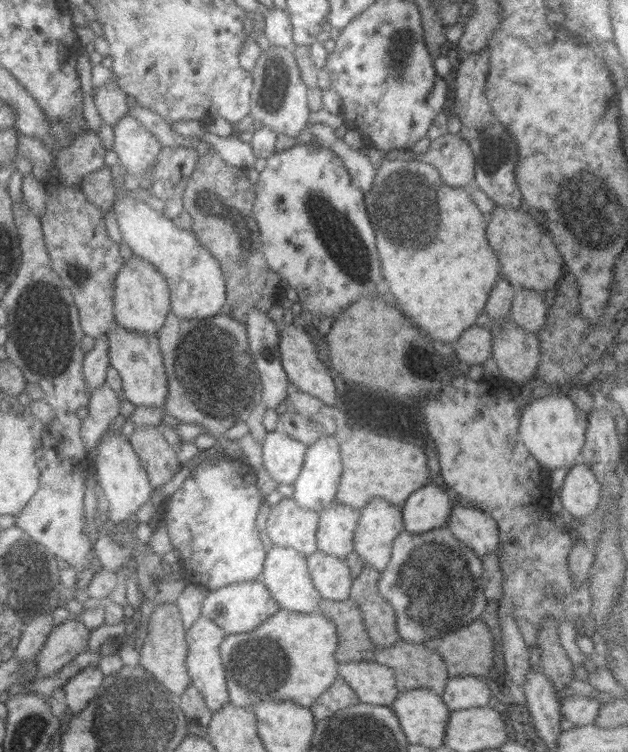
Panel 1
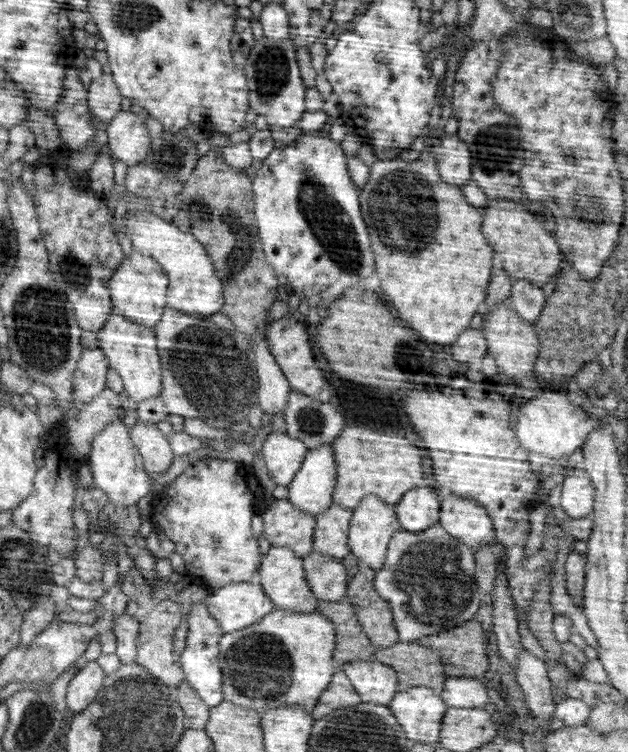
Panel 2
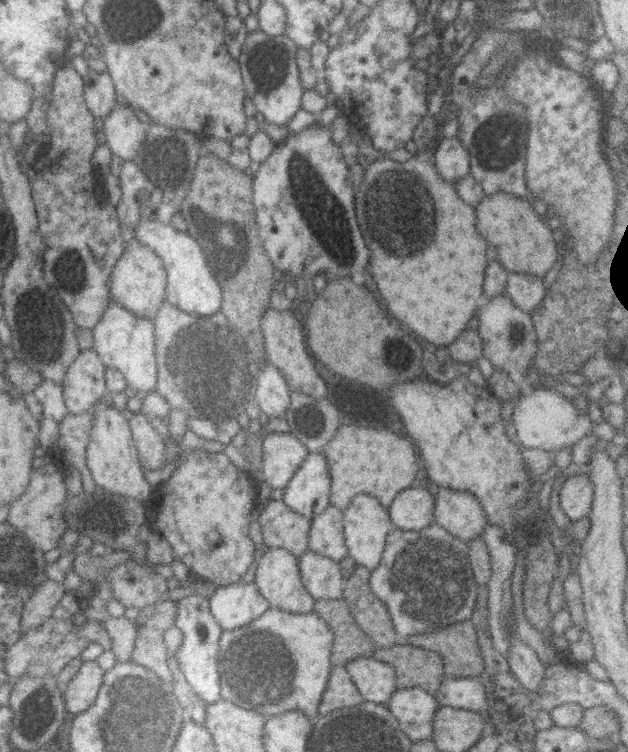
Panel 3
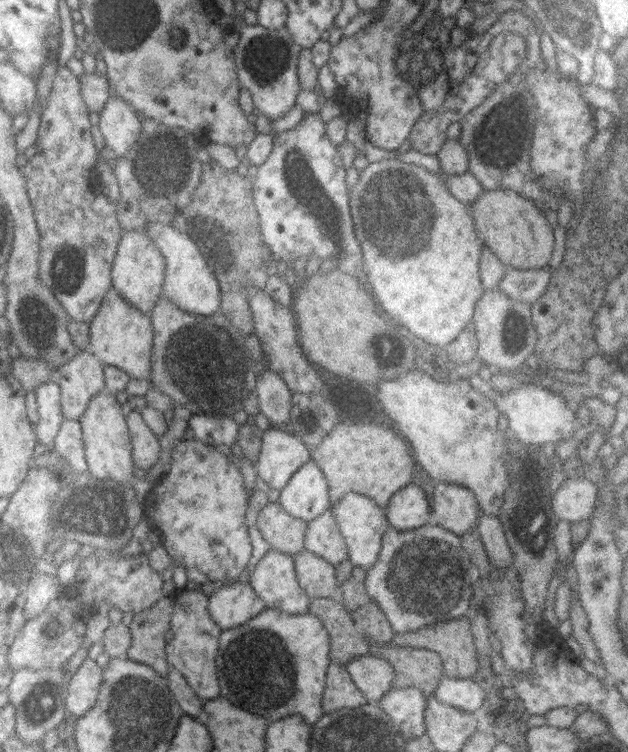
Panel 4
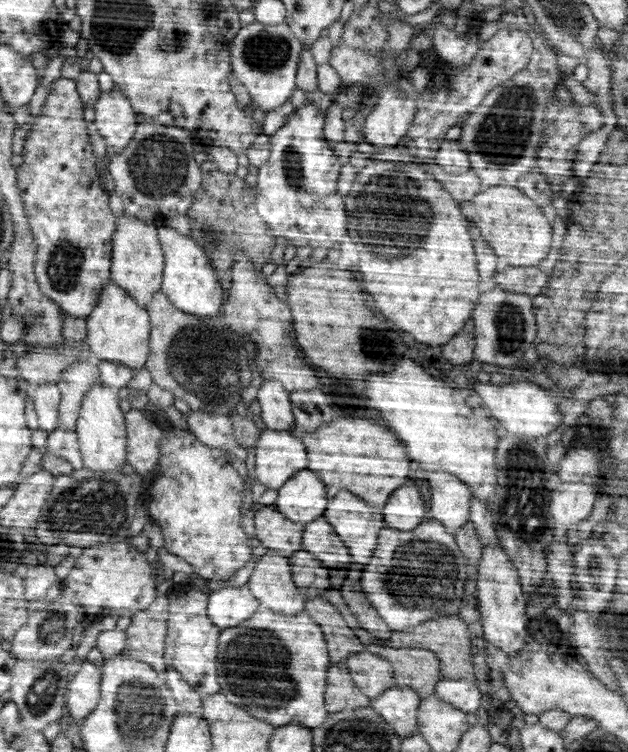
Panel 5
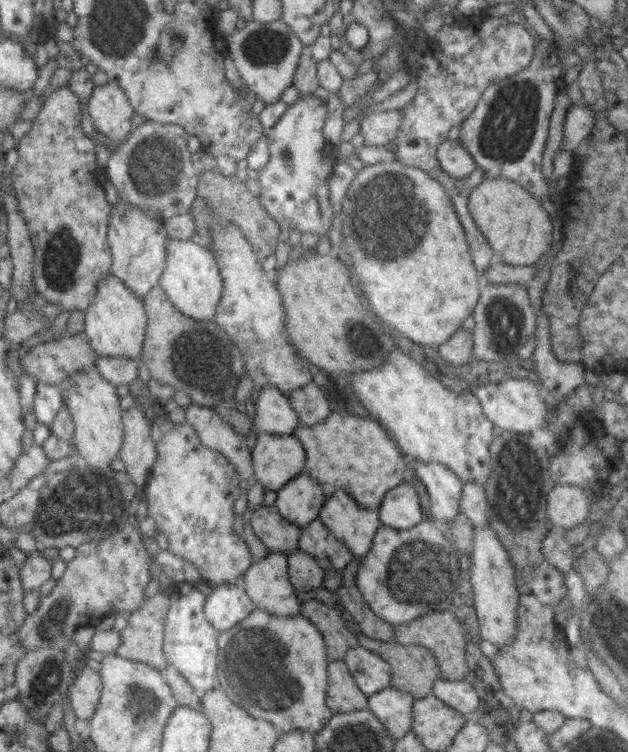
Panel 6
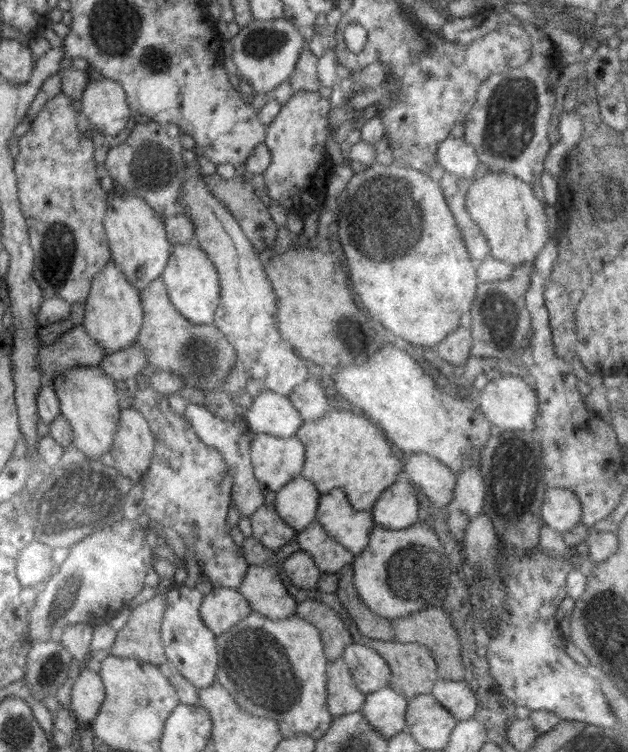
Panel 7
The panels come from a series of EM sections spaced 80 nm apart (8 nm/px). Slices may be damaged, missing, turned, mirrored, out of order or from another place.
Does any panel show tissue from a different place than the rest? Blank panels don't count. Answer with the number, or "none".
none

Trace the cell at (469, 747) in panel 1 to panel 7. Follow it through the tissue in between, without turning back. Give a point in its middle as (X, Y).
(428, 721)

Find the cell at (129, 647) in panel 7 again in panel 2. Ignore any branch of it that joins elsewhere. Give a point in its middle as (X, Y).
(156, 644)

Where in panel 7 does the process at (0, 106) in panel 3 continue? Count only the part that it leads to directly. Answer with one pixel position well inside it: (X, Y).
(14, 61)

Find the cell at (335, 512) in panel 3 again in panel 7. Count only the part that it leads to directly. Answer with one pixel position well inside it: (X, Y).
(330, 557)

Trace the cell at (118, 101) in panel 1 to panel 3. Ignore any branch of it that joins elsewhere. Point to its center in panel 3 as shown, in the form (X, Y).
(100, 94)

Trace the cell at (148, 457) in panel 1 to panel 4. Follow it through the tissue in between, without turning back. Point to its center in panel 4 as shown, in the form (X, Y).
(146, 449)

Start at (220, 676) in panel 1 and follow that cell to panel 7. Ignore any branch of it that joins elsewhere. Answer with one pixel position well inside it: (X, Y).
(192, 647)

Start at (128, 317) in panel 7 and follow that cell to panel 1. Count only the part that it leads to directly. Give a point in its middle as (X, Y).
(138, 359)

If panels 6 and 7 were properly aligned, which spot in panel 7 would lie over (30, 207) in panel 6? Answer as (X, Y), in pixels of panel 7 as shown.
(30, 207)

